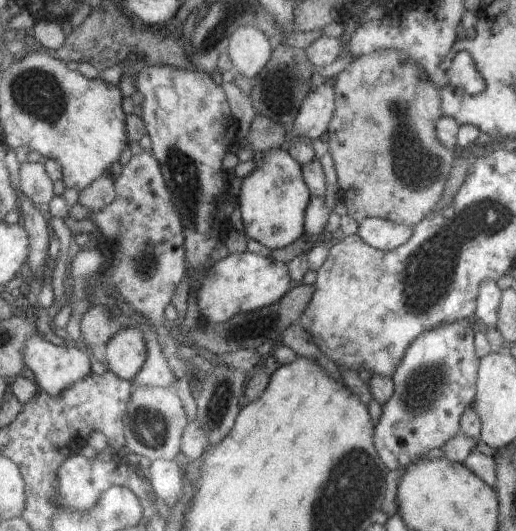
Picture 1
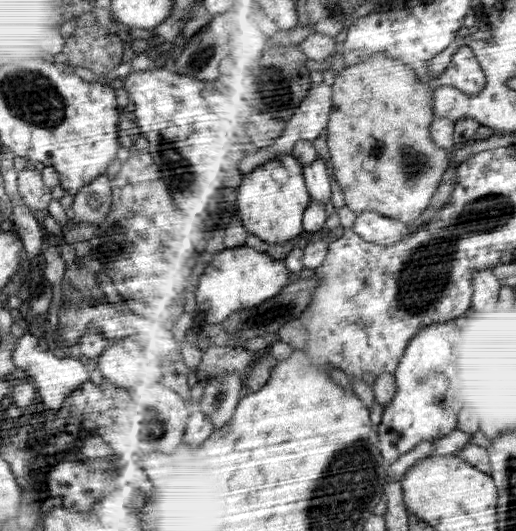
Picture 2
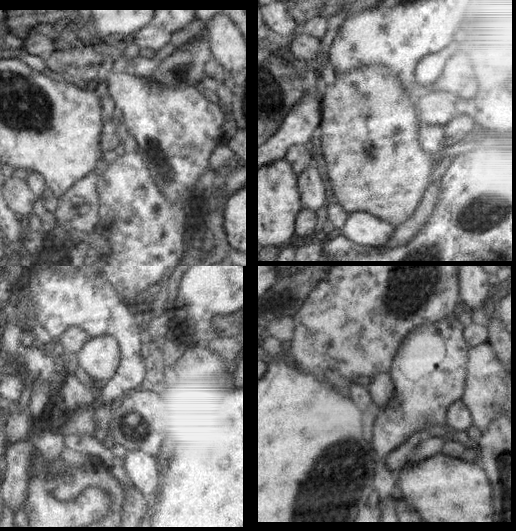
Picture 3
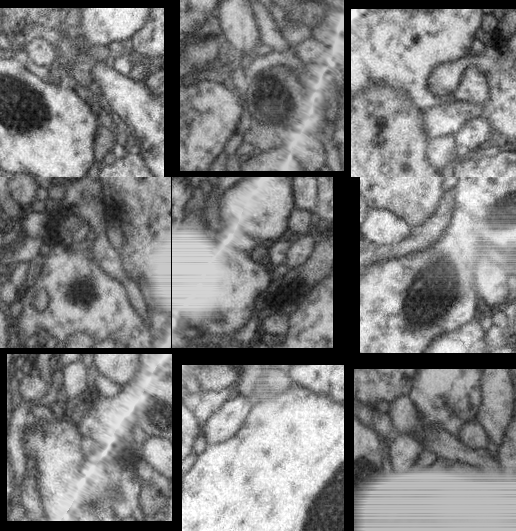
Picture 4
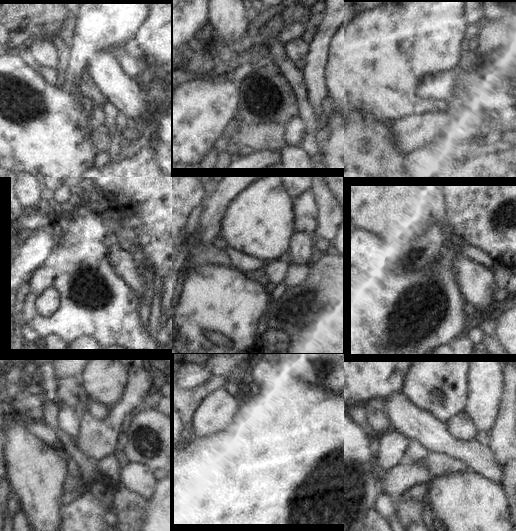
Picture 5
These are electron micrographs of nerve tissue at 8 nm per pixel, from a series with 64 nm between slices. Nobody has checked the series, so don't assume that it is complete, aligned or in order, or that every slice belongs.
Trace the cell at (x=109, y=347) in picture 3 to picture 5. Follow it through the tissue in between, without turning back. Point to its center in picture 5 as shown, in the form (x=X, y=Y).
(x=104, y=380)

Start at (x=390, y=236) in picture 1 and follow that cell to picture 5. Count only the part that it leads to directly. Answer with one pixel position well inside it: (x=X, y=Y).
(x=365, y=251)

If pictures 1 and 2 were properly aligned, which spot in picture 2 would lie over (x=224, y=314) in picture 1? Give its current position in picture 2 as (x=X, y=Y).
(x=225, y=309)

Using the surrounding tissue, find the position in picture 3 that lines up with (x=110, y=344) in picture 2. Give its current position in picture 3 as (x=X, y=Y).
(x=95, y=335)

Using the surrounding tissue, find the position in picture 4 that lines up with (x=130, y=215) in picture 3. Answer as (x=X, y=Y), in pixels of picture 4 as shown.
(x=138, y=204)

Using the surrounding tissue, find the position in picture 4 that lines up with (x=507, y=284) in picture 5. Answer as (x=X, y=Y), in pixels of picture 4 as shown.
(x=514, y=275)

